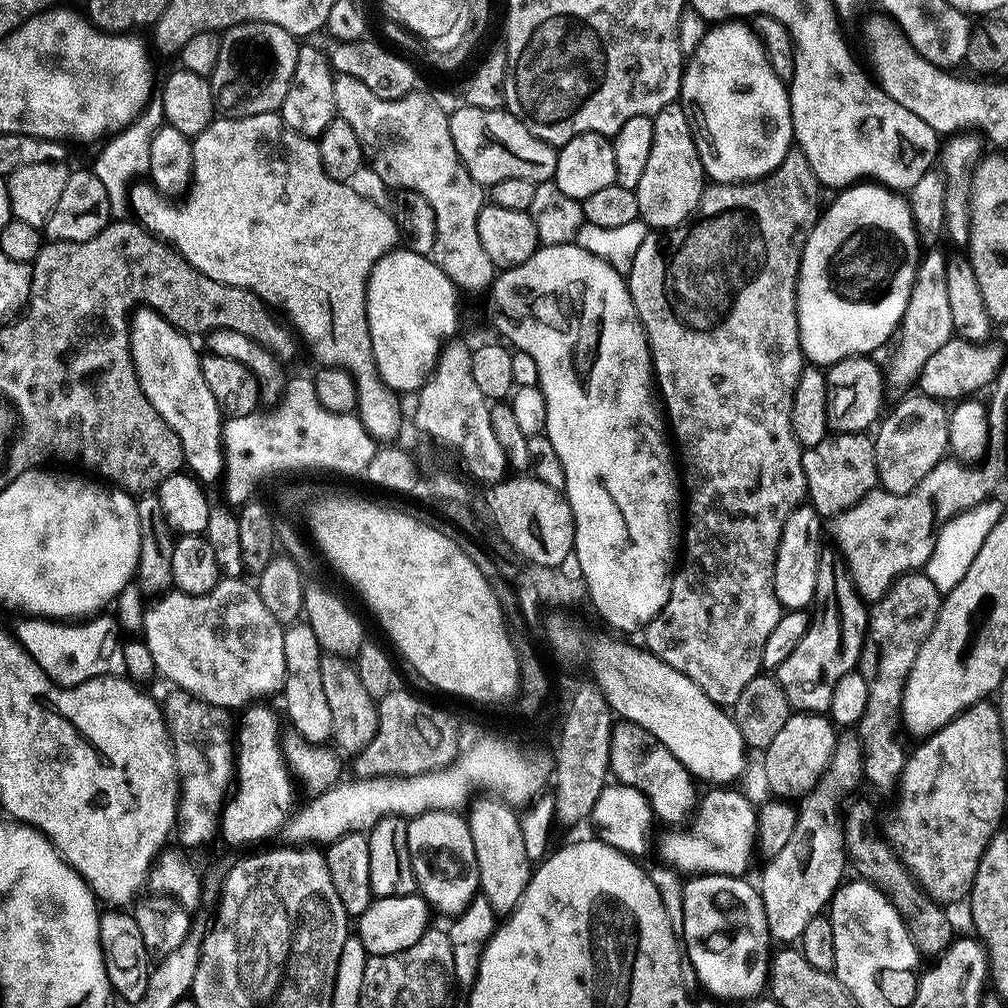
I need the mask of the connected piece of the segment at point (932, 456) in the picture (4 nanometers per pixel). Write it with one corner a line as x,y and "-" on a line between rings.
915,395
906,397
889,416
887,413
874,432
879,487
899,496
914,491
918,482
922,482
922,478
926,478
926,474
930,474
930,470
934,470
934,466
938,466
938,462
945,459
950,452
949,409
933,396

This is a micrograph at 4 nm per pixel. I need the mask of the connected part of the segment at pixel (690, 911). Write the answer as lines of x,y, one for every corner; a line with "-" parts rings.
696,874
683,881
682,948
693,963
697,981
709,997
739,1002
763,989
770,963
770,937
760,893
739,876

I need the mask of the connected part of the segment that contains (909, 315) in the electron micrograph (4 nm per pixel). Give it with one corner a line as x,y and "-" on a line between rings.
940,246
929,247
920,258
908,306
898,329
900,349
896,352
896,376
900,380
915,381
926,358
930,358
934,350
942,350
942,346
946,346
946,342
954,336
950,318
950,298
946,286
946,272
950,260
949,257
944,257
942,249

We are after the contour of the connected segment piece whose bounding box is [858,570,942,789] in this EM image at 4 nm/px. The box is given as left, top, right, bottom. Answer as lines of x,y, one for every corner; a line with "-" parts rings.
913,570
901,576
881,600
871,605
858,665
869,697
858,723
858,735
863,753
863,779
868,779
876,788
895,789
904,773
906,748
904,752
896,737
896,731
902,728
904,687
914,666
914,658
918,658
918,650
934,630
941,603
942,594
934,582
930,582
923,570

